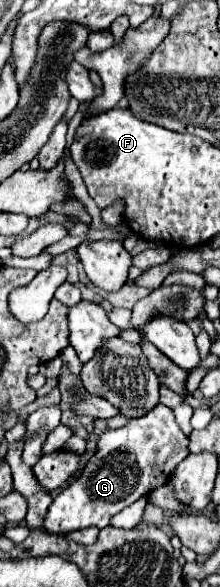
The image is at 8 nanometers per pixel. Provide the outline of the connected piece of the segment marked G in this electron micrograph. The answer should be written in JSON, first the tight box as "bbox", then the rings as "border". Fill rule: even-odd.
{"bbox":[43,403,189,535],"border":[[[159,403],[147,415],[131,419],[121,429],[105,431],[99,439],[97,453],[87,461],[79,479],[53,499],[43,519],[43,529],[47,533],[65,535],[87,527],[109,527],[111,519],[119,511],[167,483],[175,465],[189,455],[187,443],[189,439],[179,429],[173,409],[167,409],[163,403]]]}

